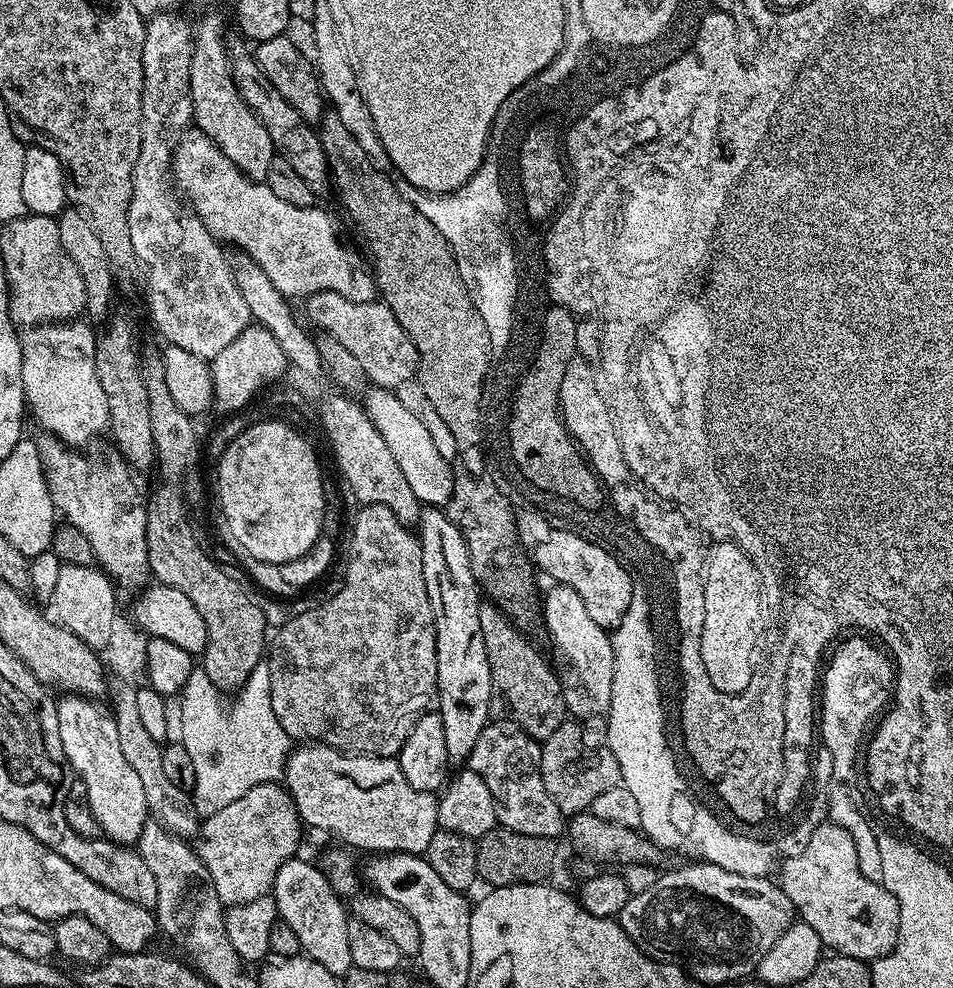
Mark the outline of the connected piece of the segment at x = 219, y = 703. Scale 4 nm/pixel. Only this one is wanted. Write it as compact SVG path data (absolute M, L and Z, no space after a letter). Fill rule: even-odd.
M261 662L259 666L254 668L250 678L248 678L243 687L235 693L235 696L232 698L234 700L230 704L224 702L223 699L225 700L223 693L214 686L212 680L210 680L210 676L206 674L204 668L202 666L196 666L193 667L190 678L187 679L186 686L183 688L178 700L178 703L180 703L180 736L178 736L178 740L179 743L186 747L186 750L190 753L190 758L193 759L195 786L191 789L190 795L195 804L195 809L198 810L202 818L210 817L212 814L216 814L222 810L223 807L230 806L235 799L242 798L243 795L256 786L279 783L284 777L284 768L291 755L292 739L286 734L286 730L282 724L278 722L277 715L274 714L274 708L271 705L270 672L267 663Z

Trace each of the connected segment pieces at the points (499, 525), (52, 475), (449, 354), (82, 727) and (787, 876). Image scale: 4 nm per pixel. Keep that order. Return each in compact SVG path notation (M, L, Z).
M468 460L464 468L454 468L452 497L446 506L448 517L454 526L458 526L462 538L466 538L470 566L481 593L498 605L517 628L529 630L541 623L542 612L537 601L536 604L532 601L537 573L529 553L527 556L520 549L520 536L516 533L517 509L513 501L501 492L492 492L488 484L480 484L480 480L476 480L476 472L468 472L472 464L476 464L476 460Z
M41 435L38 440L40 457L44 467L44 477L48 483L48 489L52 495L52 501L56 503L56 511L64 516L69 525L82 532L83 537L90 542L90 547L95 556L95 563L99 565L121 589L136 588L140 590L149 583L148 551L146 550L146 518L148 517L148 505L145 497L140 496L136 484L132 481L133 473L129 465L119 459L112 460L108 468L104 464L95 464L85 453L73 450L71 447L60 443L54 436Z
M331 110L325 111L318 121L318 135L322 150L328 159L328 174L331 187L336 188L336 196L344 207L346 215L352 219L354 227L360 231L368 252L372 255L374 283L379 299L394 310L394 318L402 322L402 330L414 342L420 357L416 363L415 379L419 380L422 390L426 390L426 398L438 410L442 422L450 426L450 434L454 434L457 452L464 448L464 456L472 456L472 444L476 444L476 396L481 396L483 386L480 376L486 378L492 363L492 347L490 334L486 330L486 322L482 322L482 314L474 306L466 286L462 282L462 274L458 270L456 260L452 256L452 247L448 240L438 234L434 222L426 218L416 209L415 204L408 201L407 195L392 185L392 180L371 160L369 149L358 146L354 134L342 126L342 118Z
M64 694L56 700L58 734L62 737L62 750L73 773L86 782L90 810L100 823L100 831L116 844L136 846L143 826L150 820L146 806L146 793L137 772L126 762L122 745L118 743L118 726L111 711L87 696Z
M831 822L820 824L818 830L814 830L808 845L799 854L779 865L778 883L790 898L799 919L814 926L825 949L832 948L828 950L842 956L871 962L880 959L881 956L887 956L896 947L896 941L900 939L898 902L884 889L883 884L876 884L862 874L854 838L841 824Z

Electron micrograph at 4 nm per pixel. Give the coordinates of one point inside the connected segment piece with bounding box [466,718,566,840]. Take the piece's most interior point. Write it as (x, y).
(508, 760)

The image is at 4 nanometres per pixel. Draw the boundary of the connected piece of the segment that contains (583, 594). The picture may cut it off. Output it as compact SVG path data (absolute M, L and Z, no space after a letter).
M570 531L549 532L549 536L537 546L536 556L534 552L535 567L541 573L544 571L557 585L574 590L598 626L606 630L619 628L632 597L631 572L609 549L593 539Z

